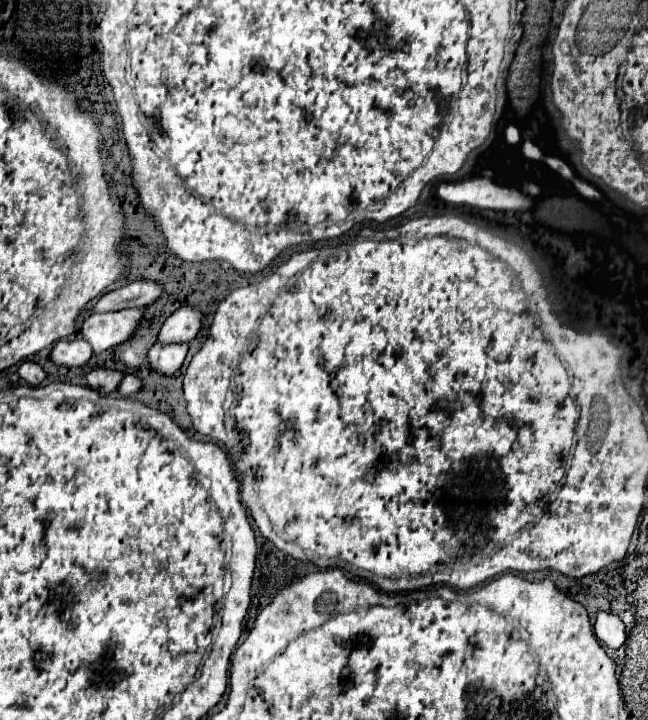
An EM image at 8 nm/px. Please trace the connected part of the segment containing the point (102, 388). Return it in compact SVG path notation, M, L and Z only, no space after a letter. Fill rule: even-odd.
M105 368L93 370L93 372L89 372L89 374L85 376L89 388L97 390L99 394L111 394L111 392L115 392L115 388L117 388L117 384L121 382L121 378L123 378L123 372L105 370Z

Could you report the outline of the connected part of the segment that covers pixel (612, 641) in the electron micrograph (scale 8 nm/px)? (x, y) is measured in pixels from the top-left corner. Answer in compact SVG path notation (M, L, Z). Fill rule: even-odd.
M597 612L593 630L595 630L595 636L609 648L619 648L627 636L625 624L615 614L609 614L609 612Z

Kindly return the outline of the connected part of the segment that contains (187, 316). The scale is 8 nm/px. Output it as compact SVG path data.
M183 306L163 322L155 342L163 342L163 346L171 342L189 342L197 336L199 326L201 326L201 312Z

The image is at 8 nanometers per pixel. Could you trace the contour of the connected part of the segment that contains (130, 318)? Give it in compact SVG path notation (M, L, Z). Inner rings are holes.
M141 308L91 314L81 324L81 334L83 334L83 340L91 344L93 352L99 354L115 344L125 342L129 336L133 336L141 318L143 318Z

